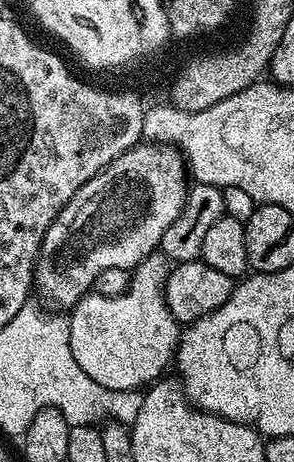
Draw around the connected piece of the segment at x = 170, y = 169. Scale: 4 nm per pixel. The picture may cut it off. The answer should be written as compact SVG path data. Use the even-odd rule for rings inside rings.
M141 143L127 149L118 159L111 161L94 179L85 183L78 192L58 211L54 223L42 239L42 247L36 256L35 288L39 300L56 311L68 311L77 305L93 288L92 285L103 273L111 269L135 270L136 266L157 252L166 227L178 219L178 211L186 203L190 188L190 174L183 153L174 145Z

